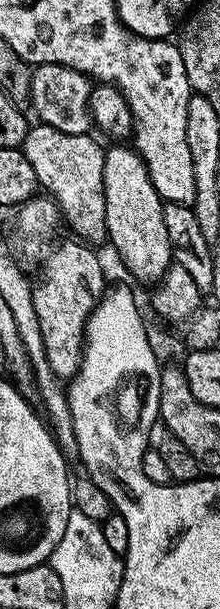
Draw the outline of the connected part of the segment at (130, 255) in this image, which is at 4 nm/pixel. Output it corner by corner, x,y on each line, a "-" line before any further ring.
118,143
106,149
104,179
100,182
106,204
106,237
119,251
135,282
157,283
172,262
168,227
164,227
164,202
156,187
152,187
142,157
133,148
126,147

